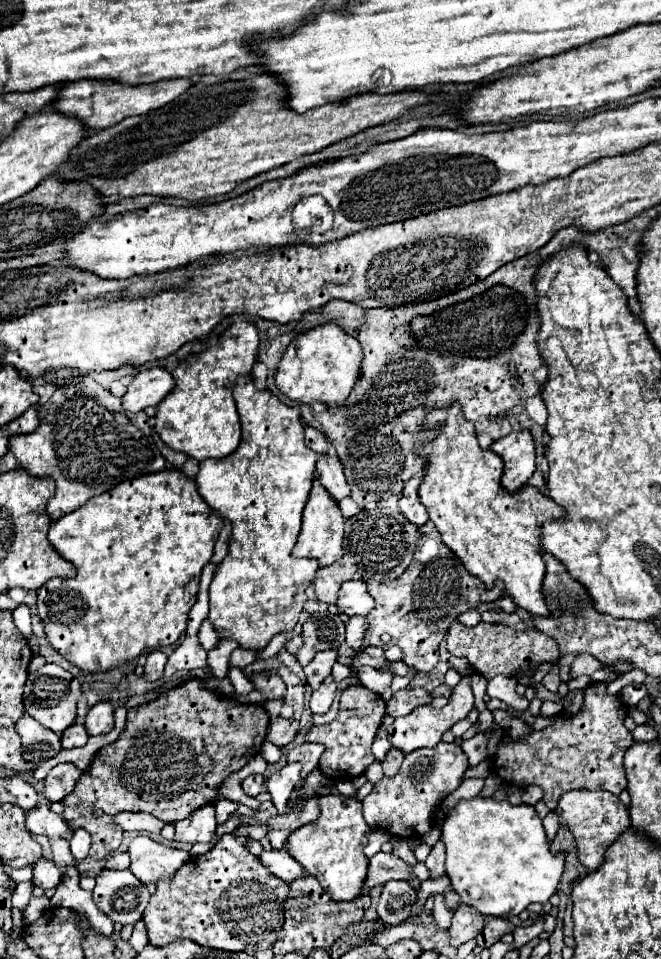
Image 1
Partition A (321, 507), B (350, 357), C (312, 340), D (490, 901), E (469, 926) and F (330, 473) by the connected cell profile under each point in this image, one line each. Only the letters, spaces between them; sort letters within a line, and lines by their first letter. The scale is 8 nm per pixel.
A
B C
D
E
F

